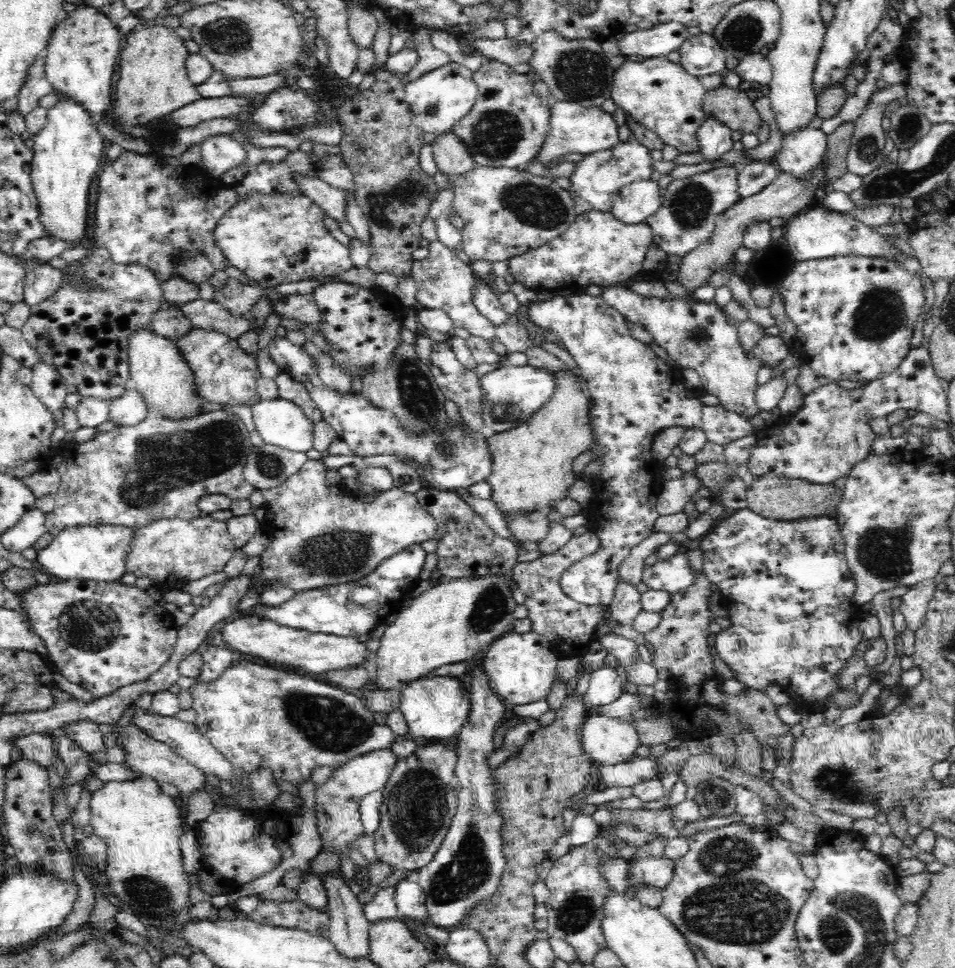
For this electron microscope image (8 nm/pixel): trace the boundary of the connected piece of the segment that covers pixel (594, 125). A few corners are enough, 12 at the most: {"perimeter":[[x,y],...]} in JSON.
{"perimeter":[[555,102],[535,158],[546,168],[567,154],[619,144],[613,114]]}

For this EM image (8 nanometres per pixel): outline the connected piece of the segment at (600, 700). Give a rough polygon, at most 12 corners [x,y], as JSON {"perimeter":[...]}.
{"perimeter":[[603,666],[590,675],[583,696],[593,712],[623,694],[616,669]]}

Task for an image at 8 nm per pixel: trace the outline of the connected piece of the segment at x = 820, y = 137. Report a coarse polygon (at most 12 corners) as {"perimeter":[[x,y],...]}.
{"perimeter":[[806,127],[783,138],[773,161],[807,181],[822,162],[827,135]]}

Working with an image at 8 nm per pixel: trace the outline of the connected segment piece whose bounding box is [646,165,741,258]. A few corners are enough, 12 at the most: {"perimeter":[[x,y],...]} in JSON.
{"perimeter":[[737,166],[661,188],[646,220],[653,243],[682,258],[741,200]]}

